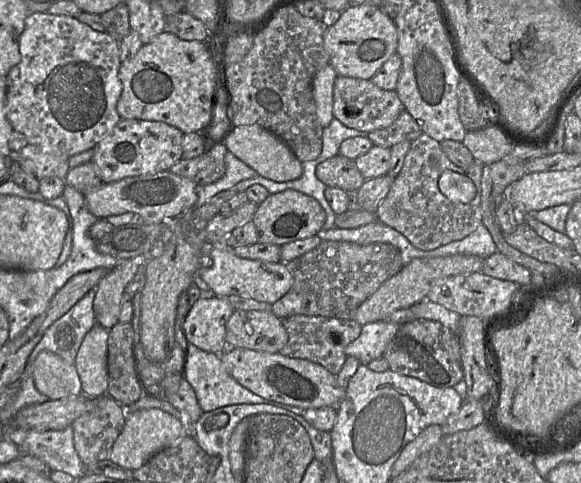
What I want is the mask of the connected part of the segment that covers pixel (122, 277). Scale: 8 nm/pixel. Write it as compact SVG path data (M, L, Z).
M151 250L142 255L123 261L110 270L98 283L93 302L98 325L110 330L119 323L121 301L127 285L134 278L138 268L145 265Z

